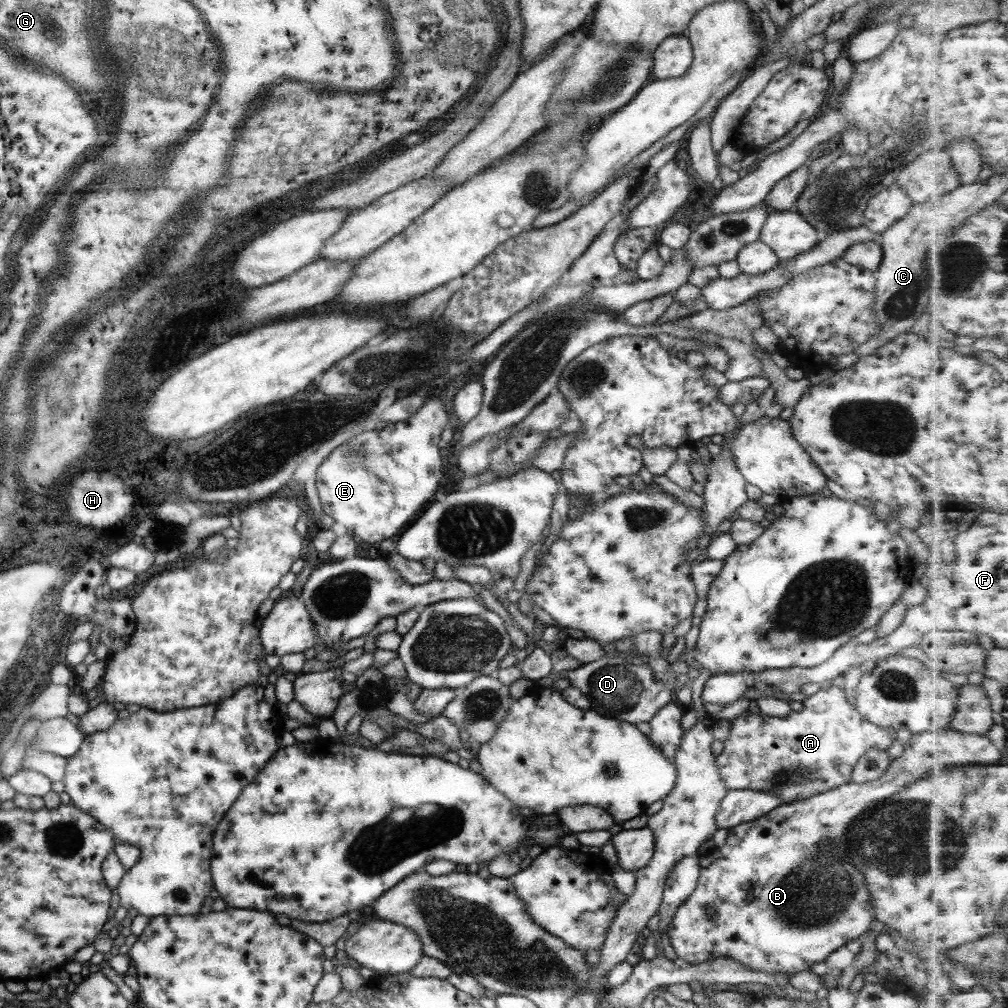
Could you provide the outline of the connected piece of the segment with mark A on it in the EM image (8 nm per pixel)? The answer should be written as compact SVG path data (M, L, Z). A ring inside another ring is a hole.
M836 683L806 696L802 703L803 708L799 712L791 711L783 717L761 713L748 715L749 711L746 710L730 720L729 735L722 742L721 754L715 757L717 770L728 790L772 792L781 804L805 800L809 796L817 796L817 793L848 783L853 765L864 752L871 748L887 750L891 742L901 736L890 728L881 728L863 720L855 708L847 703L843 689L836 687Z

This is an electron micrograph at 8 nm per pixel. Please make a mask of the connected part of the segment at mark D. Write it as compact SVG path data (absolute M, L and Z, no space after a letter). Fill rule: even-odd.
M605 654L595 661L579 664L575 669L560 671L558 678L565 678L573 688L578 688L589 700L593 712L634 725L649 722L659 708L674 701L670 688L656 680L648 666L626 663L616 654Z

